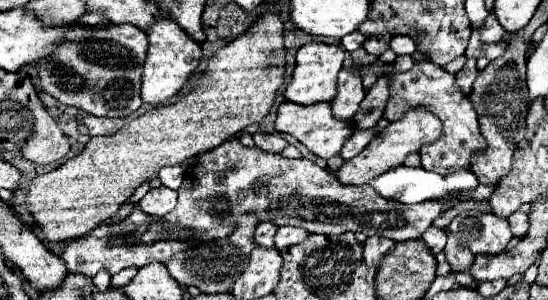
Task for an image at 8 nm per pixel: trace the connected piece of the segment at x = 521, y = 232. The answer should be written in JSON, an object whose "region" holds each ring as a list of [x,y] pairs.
{"region":[[[522,205],[518,211],[514,211],[508,217],[508,223],[510,223],[510,229],[512,229],[514,237],[524,237],[526,235],[526,231],[528,231],[528,213],[530,213],[530,205]]]}

